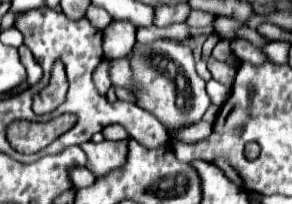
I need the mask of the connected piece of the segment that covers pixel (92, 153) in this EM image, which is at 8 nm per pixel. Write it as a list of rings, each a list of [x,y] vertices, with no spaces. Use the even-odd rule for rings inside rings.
[[[127,140],[121,142],[101,142],[101,144],[81,144],[87,154],[87,168],[95,174],[107,174],[109,170],[123,166],[127,158]]]

